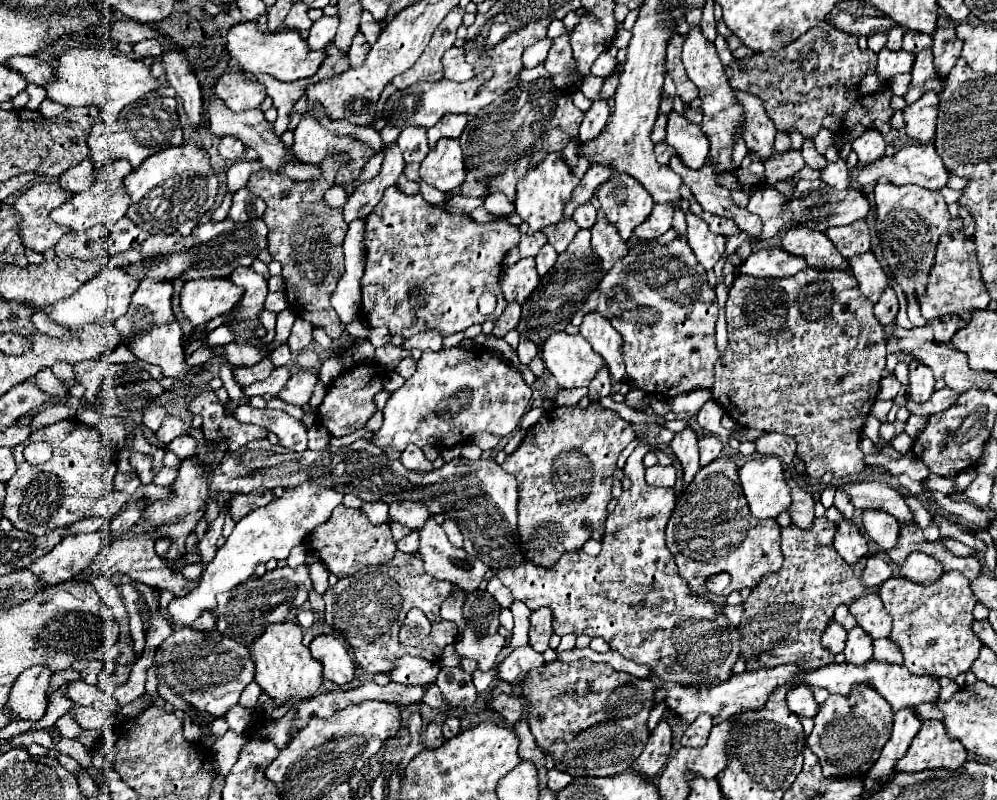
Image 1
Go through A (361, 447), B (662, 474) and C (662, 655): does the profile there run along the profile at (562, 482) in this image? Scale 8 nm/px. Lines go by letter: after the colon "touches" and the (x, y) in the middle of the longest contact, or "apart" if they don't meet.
A: touches (517, 510)
B: apart
C: touches (554, 562)

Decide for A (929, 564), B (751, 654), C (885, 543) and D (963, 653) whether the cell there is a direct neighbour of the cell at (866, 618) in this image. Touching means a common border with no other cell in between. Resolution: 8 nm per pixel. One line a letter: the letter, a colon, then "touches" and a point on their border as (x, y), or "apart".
A: apart
B: touches (859, 597)
C: apart
D: touches (886, 611)

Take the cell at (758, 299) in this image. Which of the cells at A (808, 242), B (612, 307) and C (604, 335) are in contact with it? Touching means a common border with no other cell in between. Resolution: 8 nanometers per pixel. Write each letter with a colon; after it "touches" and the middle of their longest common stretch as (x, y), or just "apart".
A: touches (828, 269)
B: touches (714, 371)
C: apart

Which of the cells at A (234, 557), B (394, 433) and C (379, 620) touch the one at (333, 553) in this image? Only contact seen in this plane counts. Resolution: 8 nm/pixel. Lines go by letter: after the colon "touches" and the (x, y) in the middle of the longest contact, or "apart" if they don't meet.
A: touches (324, 522)
B: apart
C: touches (381, 564)

